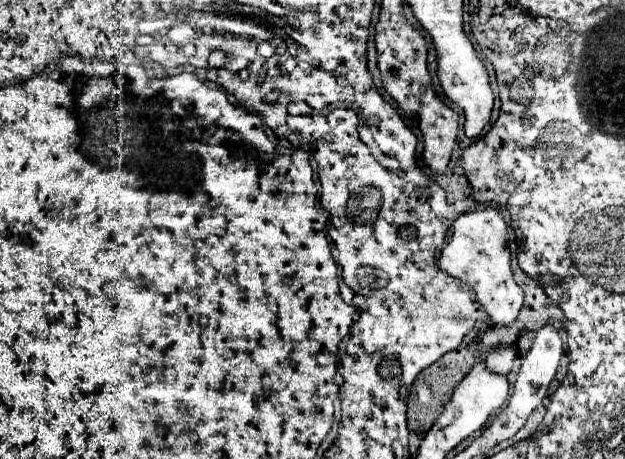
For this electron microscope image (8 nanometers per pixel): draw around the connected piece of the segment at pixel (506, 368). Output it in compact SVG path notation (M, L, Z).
M497 344L493 352L487 354L487 368L491 368L493 372L509 374L513 368L513 360L515 360L515 348L511 344Z

